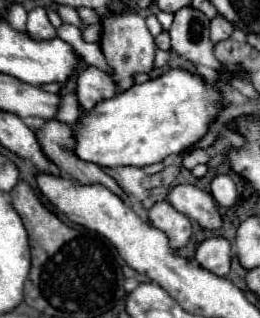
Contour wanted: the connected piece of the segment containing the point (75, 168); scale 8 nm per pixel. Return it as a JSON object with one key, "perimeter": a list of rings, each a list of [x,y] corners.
{"perimeter":[[[48,120],[46,126],[36,132],[42,150],[46,152],[46,156],[64,172],[68,174],[72,180],[80,180],[80,184],[102,184],[108,190],[112,190],[116,196],[120,196],[122,200],[126,200],[128,196],[120,190],[120,186],[116,184],[114,178],[110,178],[98,164],[92,162],[84,162],[74,154],[76,148],[76,140],[74,134],[70,130],[68,124],[62,124],[58,120]]]}

